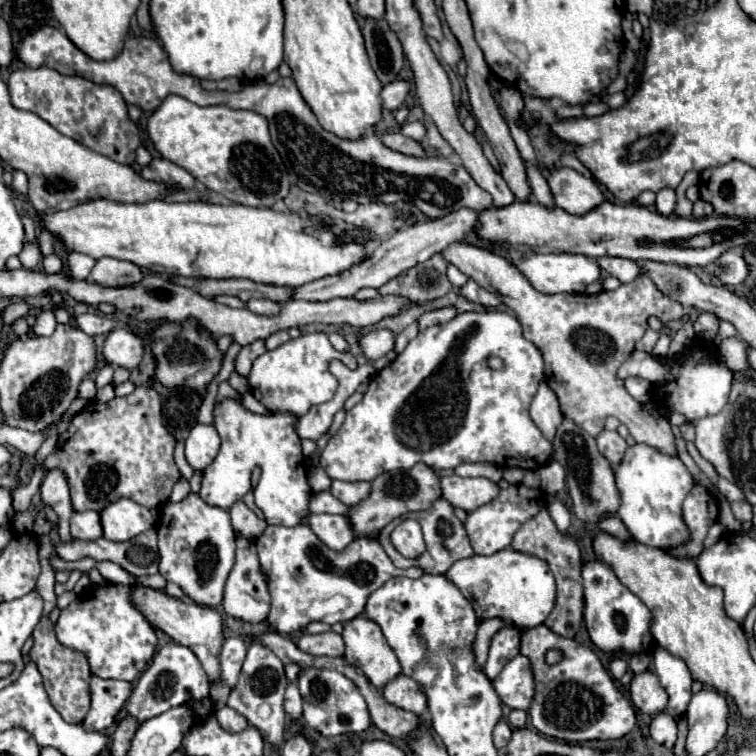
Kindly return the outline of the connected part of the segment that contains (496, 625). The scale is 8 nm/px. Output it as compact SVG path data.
M492 617L492 619L486 619L480 623L478 627L478 633L476 633L476 645L474 645L474 653L476 653L476 661L478 665L482 667L486 663L486 657L488 657L488 647L490 647L490 641L492 637L504 629L504 627L516 627L520 633L526 631L526 627L520 627L520 625L514 625L512 621L506 621L502 617Z

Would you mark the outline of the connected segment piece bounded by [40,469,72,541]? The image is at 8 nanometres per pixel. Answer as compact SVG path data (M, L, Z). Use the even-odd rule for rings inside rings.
M50 469L44 475L44 481L40 485L40 497L44 505L50 505L58 515L58 531L64 541L72 539L68 531L68 519L72 515L72 503L70 503L70 485L62 469Z

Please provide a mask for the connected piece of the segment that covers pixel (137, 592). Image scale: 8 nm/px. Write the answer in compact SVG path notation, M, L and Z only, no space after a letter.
M142 585L134 589L132 601L134 601L134 605L138 605L138 609L142 609L142 613L146 613L146 619L152 623L152 627L160 627L176 643L186 645L194 651L194 655L200 659L210 683L220 681L220 651L224 645L224 631L222 631L224 623L216 609L204 607L198 603L184 603L162 591L148 589Z

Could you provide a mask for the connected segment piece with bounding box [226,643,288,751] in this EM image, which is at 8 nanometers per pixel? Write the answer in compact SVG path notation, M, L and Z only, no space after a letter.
M252 643L248 647L248 655L246 655L246 661L242 665L236 689L232 689L228 703L226 703L230 709L244 715L248 719L248 723L262 733L264 741L274 751L278 751L280 745L284 743L286 713L284 713L282 701L284 701L286 685L288 685L288 679L284 675L284 663L268 647L264 647L260 643Z

